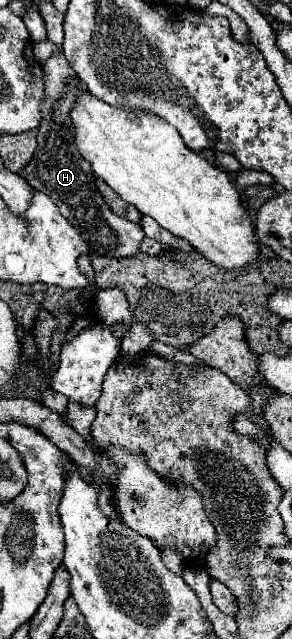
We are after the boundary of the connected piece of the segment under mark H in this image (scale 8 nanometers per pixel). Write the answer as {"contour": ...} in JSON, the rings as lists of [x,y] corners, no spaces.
{"contour":[[[77,82],[69,88],[69,92],[57,102],[57,110],[51,120],[43,120],[39,124],[37,134],[37,152],[33,160],[25,166],[25,180],[29,186],[33,186],[39,192],[45,192],[53,198],[53,202],[59,206],[61,214],[73,224],[83,240],[89,244],[89,248],[97,254],[111,256],[111,258],[127,258],[139,252],[139,244],[145,238],[145,232],[139,224],[129,222],[117,214],[111,212],[111,208],[105,204],[103,196],[95,188],[93,172],[89,168],[89,162],[83,160],[73,144],[73,124],[69,120],[69,108],[73,106],[73,100],[77,96]]]}

